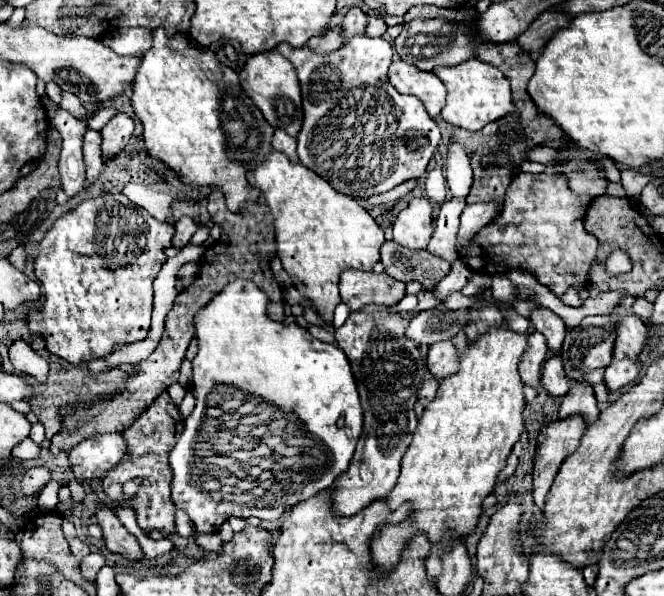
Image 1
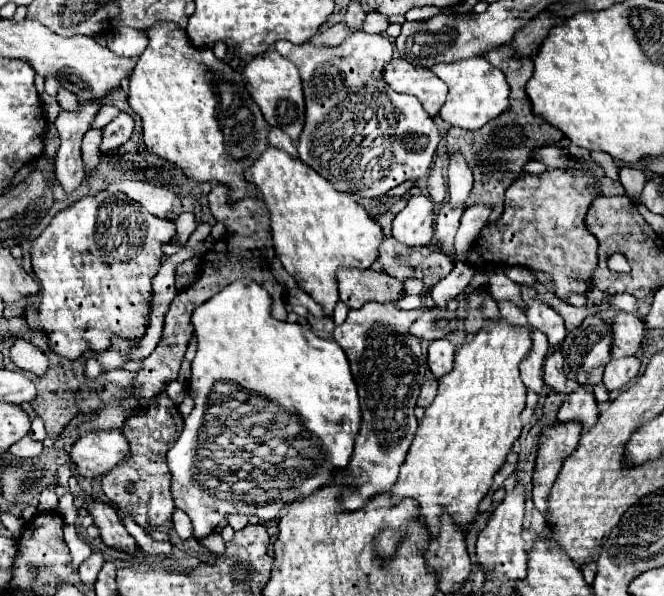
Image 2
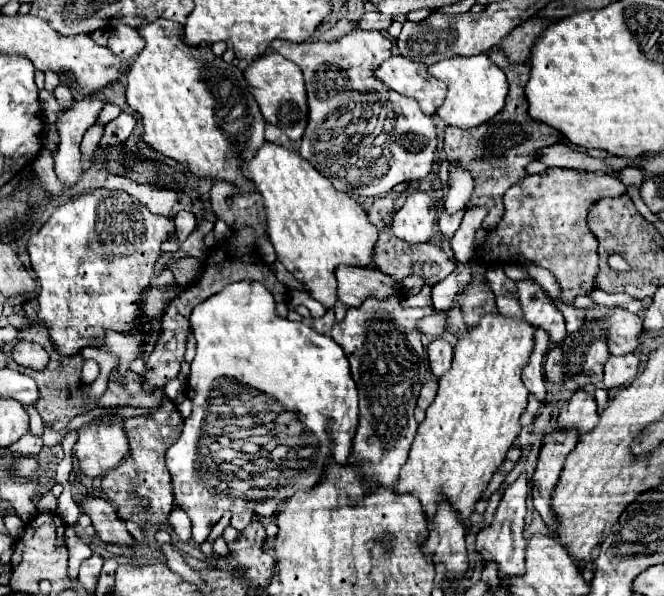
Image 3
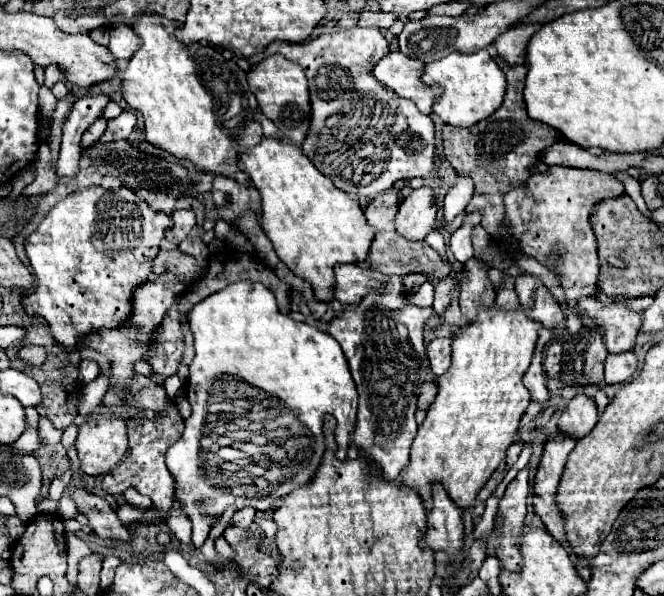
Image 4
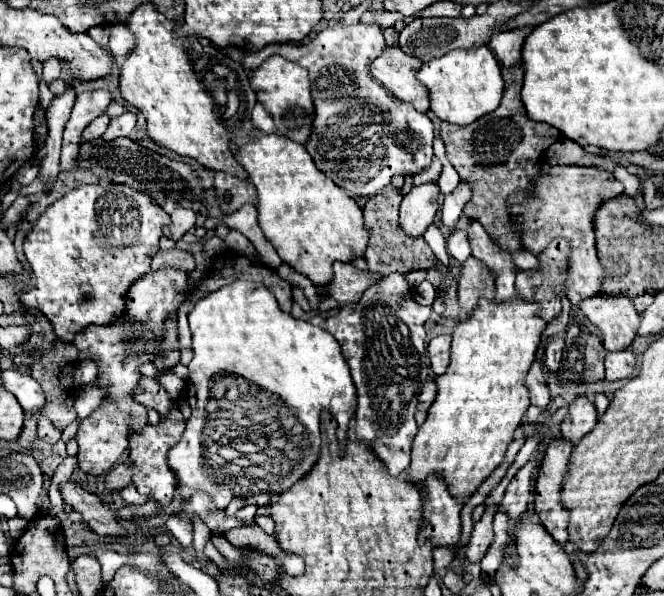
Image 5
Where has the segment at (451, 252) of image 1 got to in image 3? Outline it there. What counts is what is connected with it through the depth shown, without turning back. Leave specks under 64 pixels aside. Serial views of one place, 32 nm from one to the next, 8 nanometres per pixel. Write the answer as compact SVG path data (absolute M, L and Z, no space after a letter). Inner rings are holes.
M444 212L444 214L440 216L440 220L438 220L438 232L440 232L440 236L442 236L442 238L450 238L450 236L453 236L460 226L462 216L464 216L464 212L458 212L458 214L454 214L454 216L450 218L450 216Z

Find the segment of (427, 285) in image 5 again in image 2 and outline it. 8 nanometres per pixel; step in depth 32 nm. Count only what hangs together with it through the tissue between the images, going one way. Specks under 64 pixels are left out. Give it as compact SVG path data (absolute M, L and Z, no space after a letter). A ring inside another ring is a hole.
M404 295L396 304L398 304L398 308L402 308L403 310L419 308L422 305L422 295Z

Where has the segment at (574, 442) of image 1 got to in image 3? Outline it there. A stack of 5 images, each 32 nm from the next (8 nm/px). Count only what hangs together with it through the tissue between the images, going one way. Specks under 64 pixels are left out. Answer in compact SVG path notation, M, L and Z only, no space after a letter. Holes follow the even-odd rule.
M554 430L544 436L544 444L540 450L540 460L534 472L532 480L532 498L534 498L534 508L550 528L552 536L560 536L560 526L558 526L558 516L552 510L552 492L558 484L562 466L566 456L574 450L578 442L576 432L572 430Z

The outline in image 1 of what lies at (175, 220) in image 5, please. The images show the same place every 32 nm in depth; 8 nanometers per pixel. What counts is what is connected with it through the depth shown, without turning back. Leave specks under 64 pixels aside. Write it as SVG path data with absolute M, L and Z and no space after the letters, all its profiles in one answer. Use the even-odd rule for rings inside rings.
M182 216L182 218L176 222L176 234L174 234L174 238L172 238L172 246L176 246L176 248L186 246L186 244L190 242L192 234L196 232L196 228L198 228L198 224L192 220L192 216Z

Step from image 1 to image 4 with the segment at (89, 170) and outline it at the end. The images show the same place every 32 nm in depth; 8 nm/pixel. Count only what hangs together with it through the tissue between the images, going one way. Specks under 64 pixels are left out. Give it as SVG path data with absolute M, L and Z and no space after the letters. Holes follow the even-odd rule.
M100 116L100 118L98 118L98 120L96 120L96 122L94 122L86 132L84 132L84 136L82 136L82 144L84 144L84 146L86 146L86 144L88 144L88 146L94 144L94 142L104 134L106 124L108 124L108 122L102 120L102 116Z

